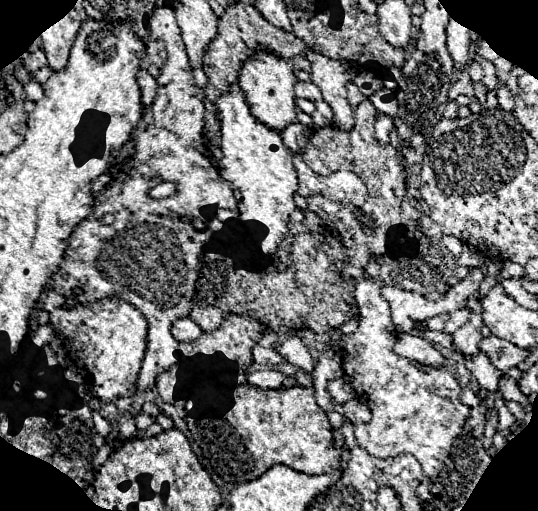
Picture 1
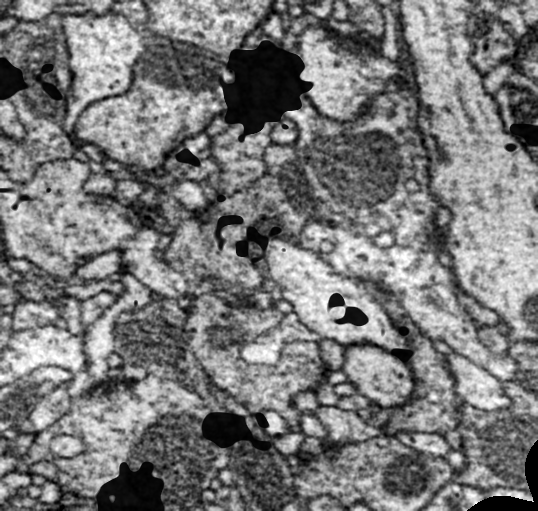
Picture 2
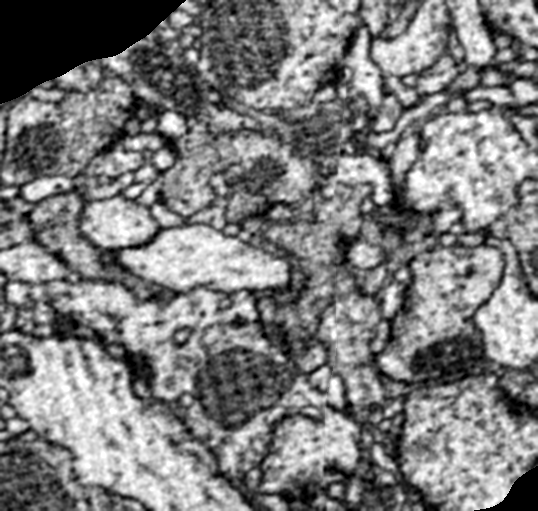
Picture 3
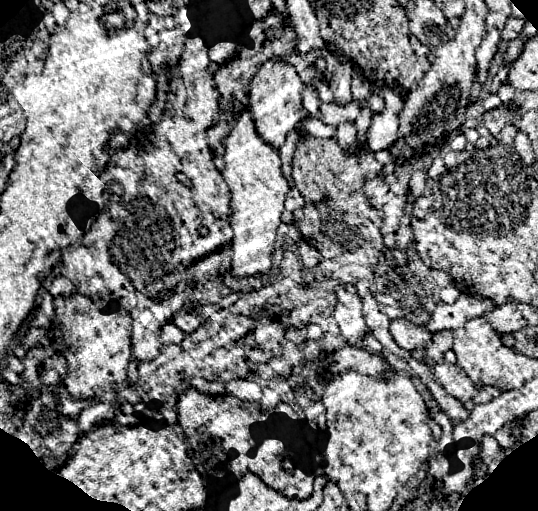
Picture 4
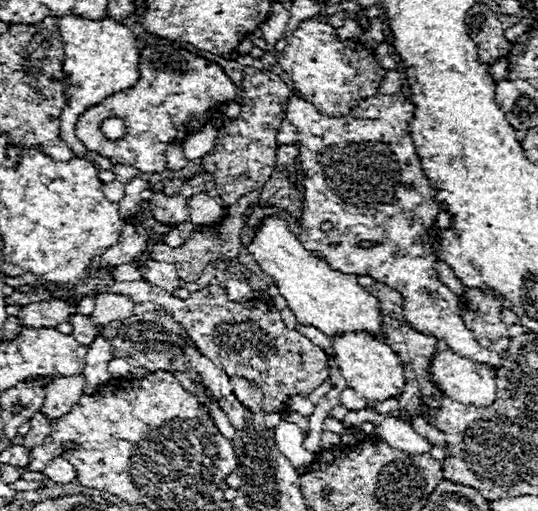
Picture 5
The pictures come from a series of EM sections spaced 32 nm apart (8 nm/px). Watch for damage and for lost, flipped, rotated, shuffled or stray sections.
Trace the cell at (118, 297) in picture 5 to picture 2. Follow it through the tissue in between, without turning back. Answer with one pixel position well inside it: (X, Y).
(92, 309)

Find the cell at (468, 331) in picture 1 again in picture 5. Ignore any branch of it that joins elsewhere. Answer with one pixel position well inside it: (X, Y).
(84, 331)

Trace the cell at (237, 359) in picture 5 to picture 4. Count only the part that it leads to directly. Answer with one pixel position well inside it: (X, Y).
(336, 219)

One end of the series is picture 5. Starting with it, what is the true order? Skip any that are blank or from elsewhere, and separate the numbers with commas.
5, 4, 3, 2, 1

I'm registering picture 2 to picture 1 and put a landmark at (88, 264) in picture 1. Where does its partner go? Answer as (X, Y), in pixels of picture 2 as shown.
(398, 135)

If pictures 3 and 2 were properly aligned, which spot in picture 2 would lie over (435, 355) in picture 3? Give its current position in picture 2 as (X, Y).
(185, 76)

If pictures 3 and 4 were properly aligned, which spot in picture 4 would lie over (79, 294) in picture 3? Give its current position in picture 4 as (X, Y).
(199, 74)

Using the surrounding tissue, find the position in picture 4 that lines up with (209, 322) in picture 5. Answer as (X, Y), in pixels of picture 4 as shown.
(352, 257)

